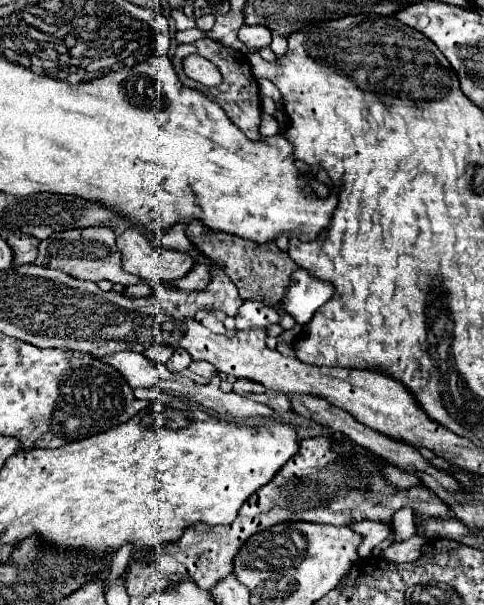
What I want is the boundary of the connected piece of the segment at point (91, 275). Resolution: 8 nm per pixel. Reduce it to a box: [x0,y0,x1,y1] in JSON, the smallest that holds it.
[37,228,143,286]

